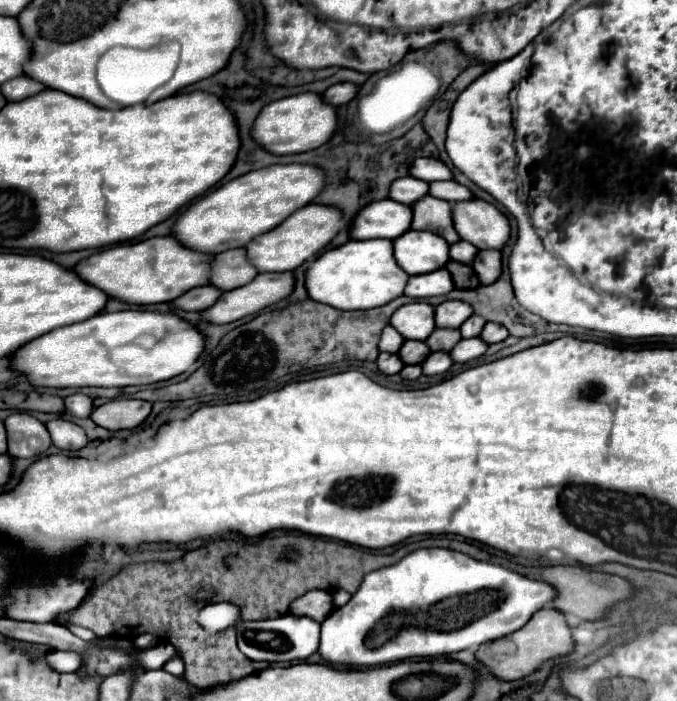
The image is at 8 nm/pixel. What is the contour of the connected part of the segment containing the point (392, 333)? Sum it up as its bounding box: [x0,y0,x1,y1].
[378,326,404,354]

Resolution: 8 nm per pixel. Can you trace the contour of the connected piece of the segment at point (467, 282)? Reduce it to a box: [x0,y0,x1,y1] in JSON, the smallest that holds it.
[446,262,480,290]

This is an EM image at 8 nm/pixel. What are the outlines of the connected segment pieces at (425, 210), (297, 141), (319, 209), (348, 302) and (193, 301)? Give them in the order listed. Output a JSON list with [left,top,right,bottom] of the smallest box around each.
[[412,196,460,244],[252,92,338,154],[246,204,346,272],[306,240,410,310],[172,286,224,310]]

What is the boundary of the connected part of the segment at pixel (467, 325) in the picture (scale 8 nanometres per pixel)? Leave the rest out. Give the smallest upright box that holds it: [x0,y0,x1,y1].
[460,314,486,338]

